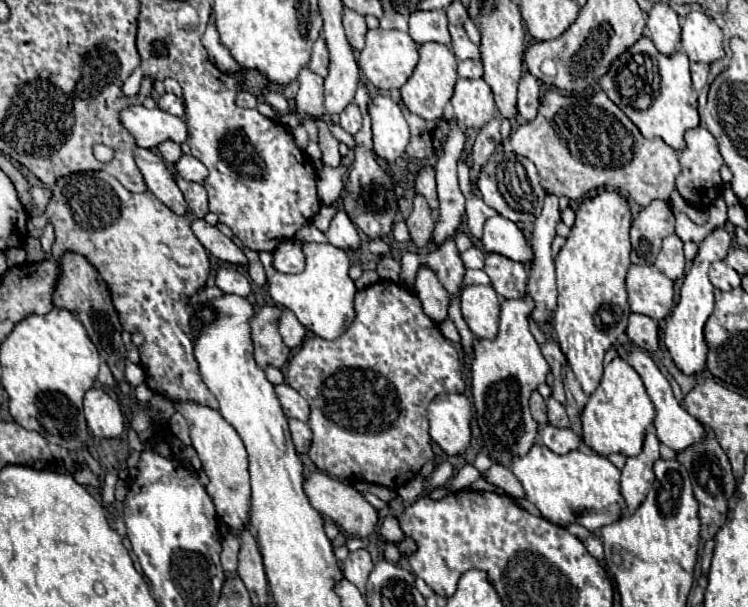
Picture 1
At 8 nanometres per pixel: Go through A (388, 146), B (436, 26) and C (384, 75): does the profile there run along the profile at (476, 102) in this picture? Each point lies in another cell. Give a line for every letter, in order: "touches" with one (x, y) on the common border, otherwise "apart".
A: apart
B: apart
C: apart

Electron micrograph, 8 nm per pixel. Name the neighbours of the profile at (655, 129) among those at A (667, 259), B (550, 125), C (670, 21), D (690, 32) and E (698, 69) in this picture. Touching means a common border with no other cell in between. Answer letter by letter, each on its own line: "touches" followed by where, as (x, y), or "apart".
A: apart
B: touches (635, 124)
C: touches (659, 50)
D: touches (685, 54)
E: touches (691, 79)

